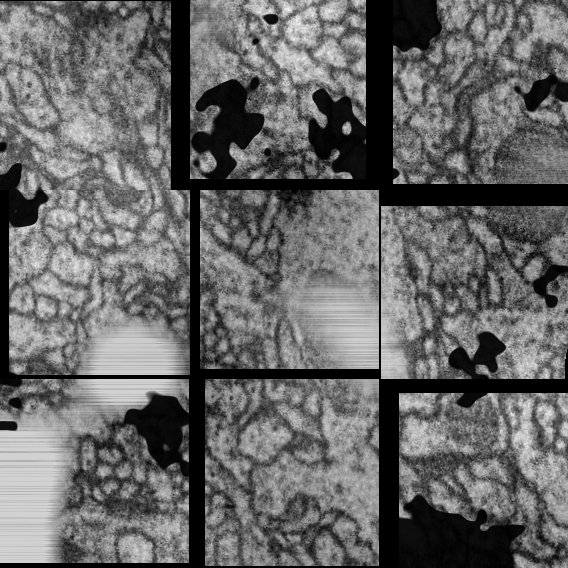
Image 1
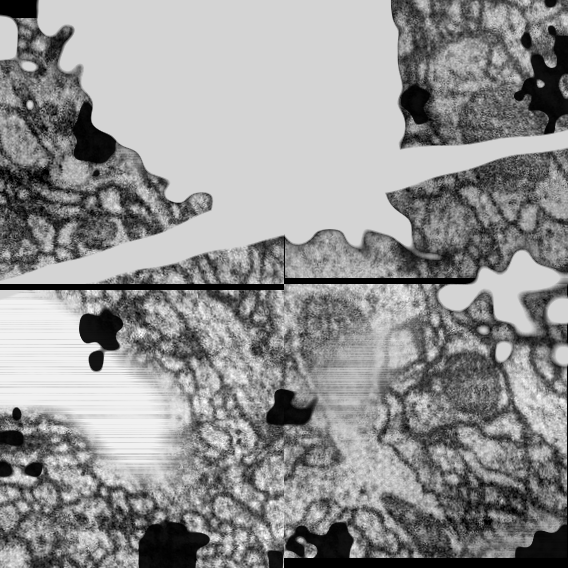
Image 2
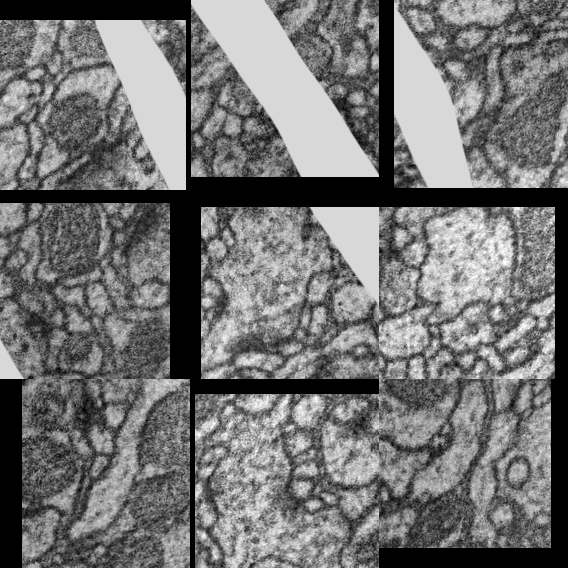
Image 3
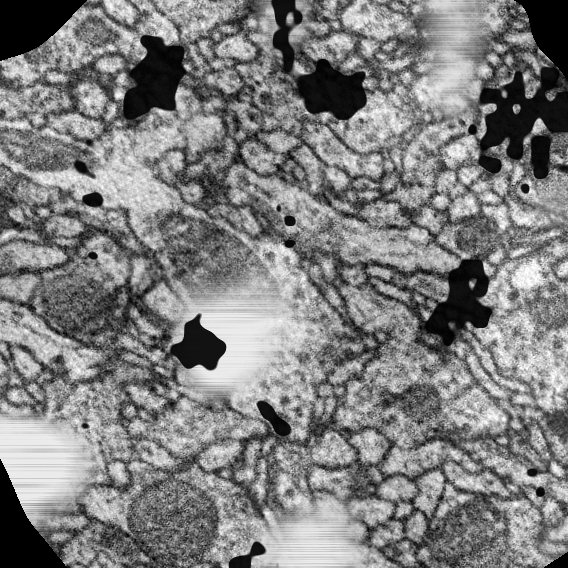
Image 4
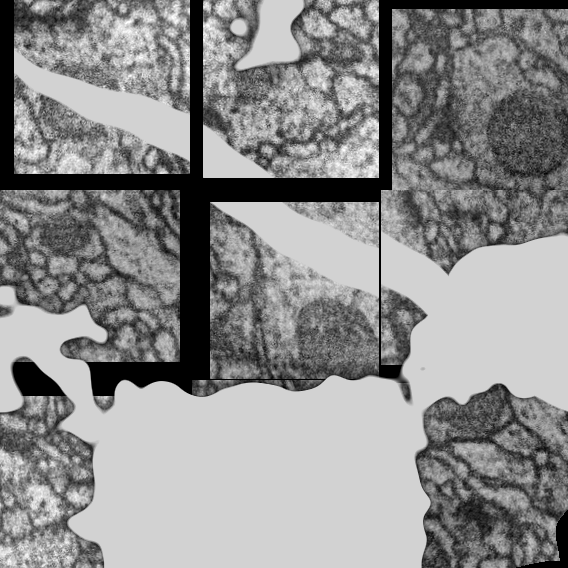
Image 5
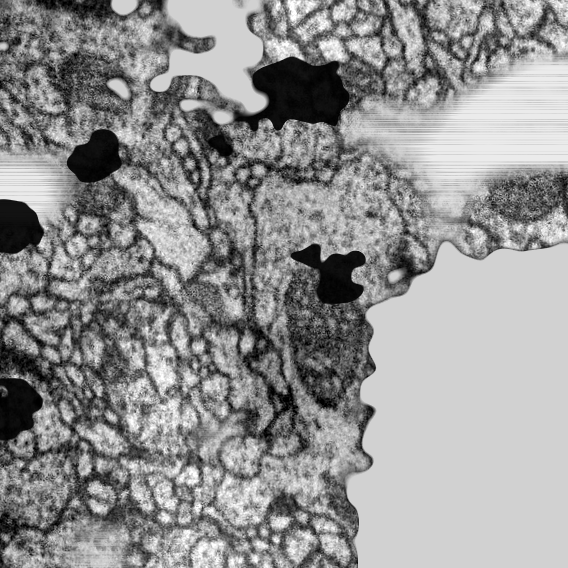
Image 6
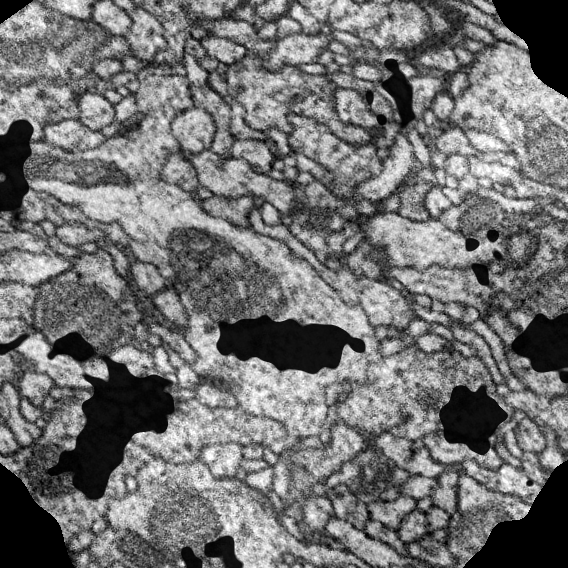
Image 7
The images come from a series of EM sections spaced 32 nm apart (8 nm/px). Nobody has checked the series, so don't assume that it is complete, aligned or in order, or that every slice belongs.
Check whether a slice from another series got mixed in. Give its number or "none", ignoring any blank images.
3

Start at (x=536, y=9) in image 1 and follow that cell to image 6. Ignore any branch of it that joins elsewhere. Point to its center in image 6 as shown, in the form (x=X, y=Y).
(x=566, y=41)

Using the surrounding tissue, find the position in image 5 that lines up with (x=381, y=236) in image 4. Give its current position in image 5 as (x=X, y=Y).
(x=154, y=277)

